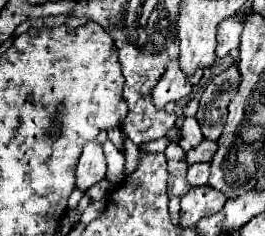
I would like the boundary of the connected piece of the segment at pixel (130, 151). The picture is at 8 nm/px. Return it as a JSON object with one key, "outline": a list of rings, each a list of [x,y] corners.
{"outline":[[[123,133],[123,143],[125,143],[125,175],[133,173],[135,167],[137,167],[137,161],[139,161],[139,147],[135,147],[135,144]]]}

